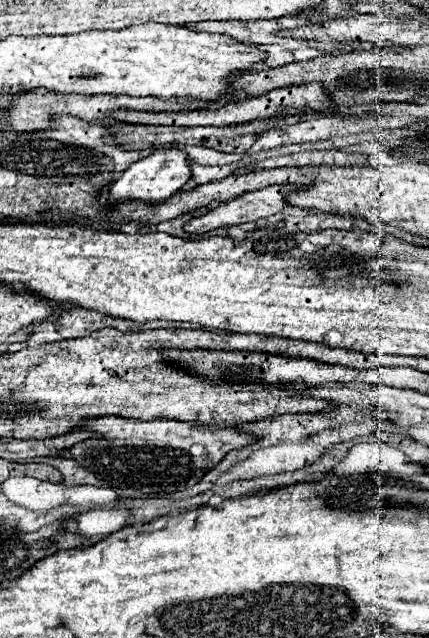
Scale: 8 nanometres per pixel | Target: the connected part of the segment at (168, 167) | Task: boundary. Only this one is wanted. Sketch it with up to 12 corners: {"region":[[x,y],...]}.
{"region":[[156,149],[110,185],[108,205],[164,203],[190,181],[186,153]]}

